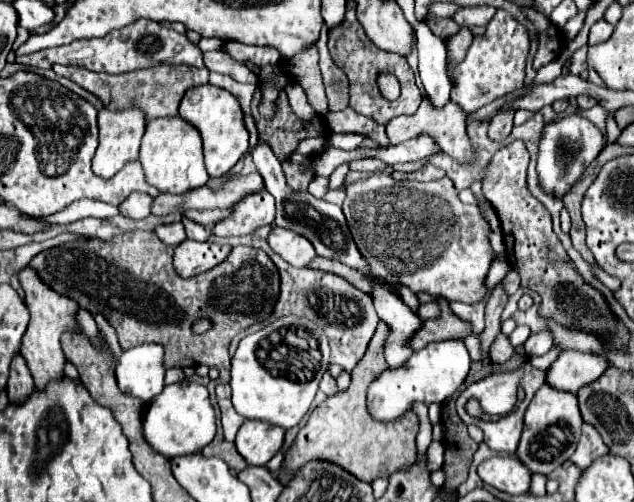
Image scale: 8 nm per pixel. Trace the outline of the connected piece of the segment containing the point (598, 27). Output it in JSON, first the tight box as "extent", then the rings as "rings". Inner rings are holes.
{"extent":[588,18,614,44],"rings":[[[604,18],[602,20],[598,20],[592,28],[590,28],[590,38],[588,38],[588,42],[590,44],[598,44],[598,42],[604,42],[610,34],[612,34],[612,30],[614,30],[614,26],[610,24],[610,22],[604,22]]]}

